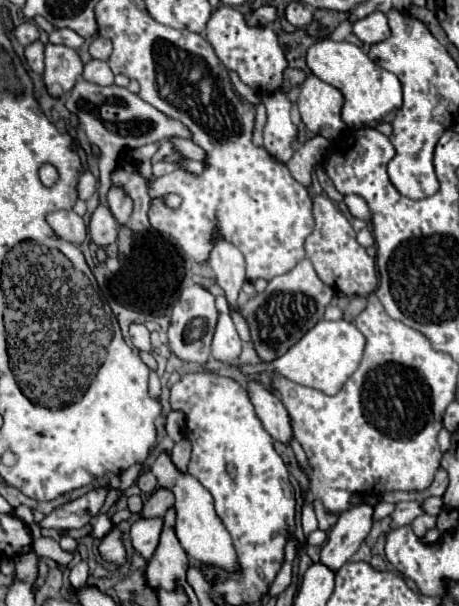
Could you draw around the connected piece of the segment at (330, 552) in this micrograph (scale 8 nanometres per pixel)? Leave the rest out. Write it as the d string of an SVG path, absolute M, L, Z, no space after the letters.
M367 504L353 506L343 512L337 524L331 528L327 544L321 550L319 562L337 572L359 548L373 526L373 508Z

